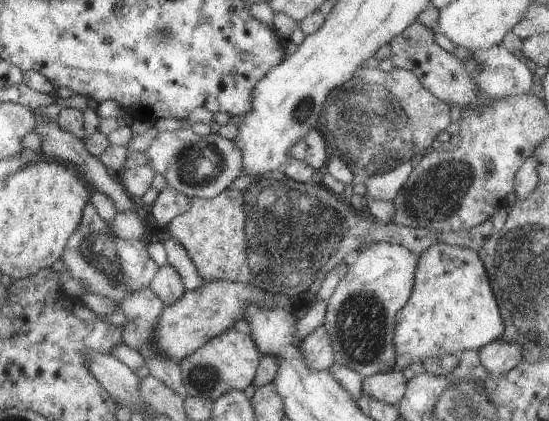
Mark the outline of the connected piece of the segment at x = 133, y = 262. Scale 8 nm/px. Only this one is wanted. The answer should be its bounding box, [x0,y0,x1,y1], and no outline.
[61,201,159,307]

